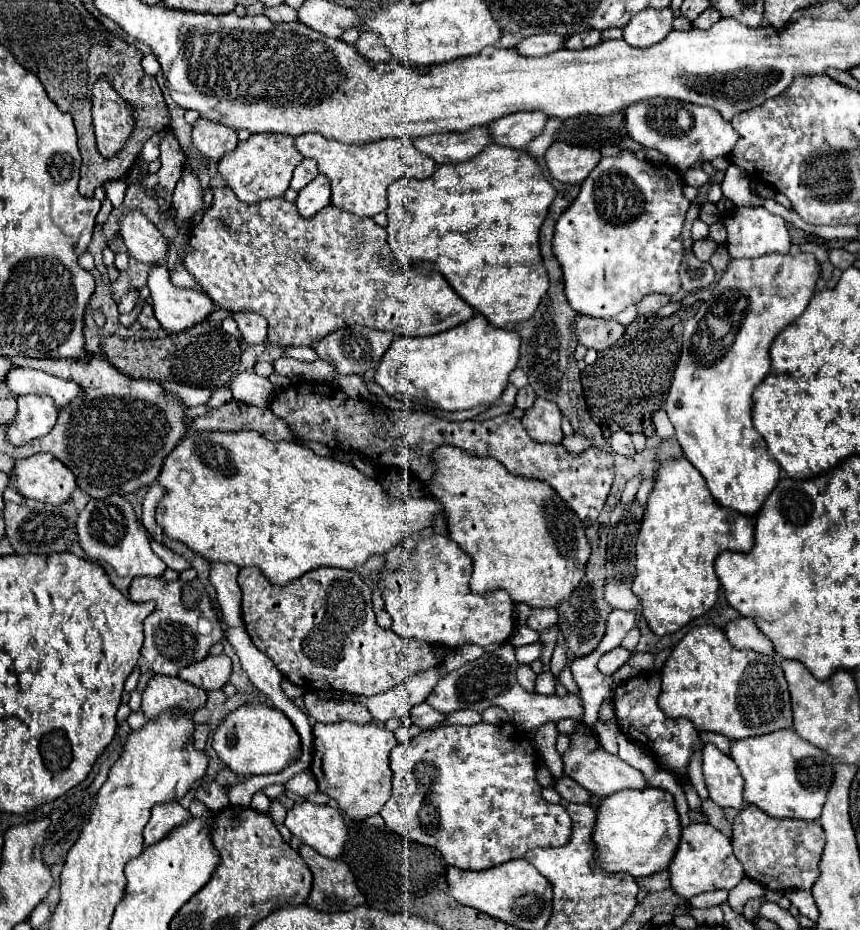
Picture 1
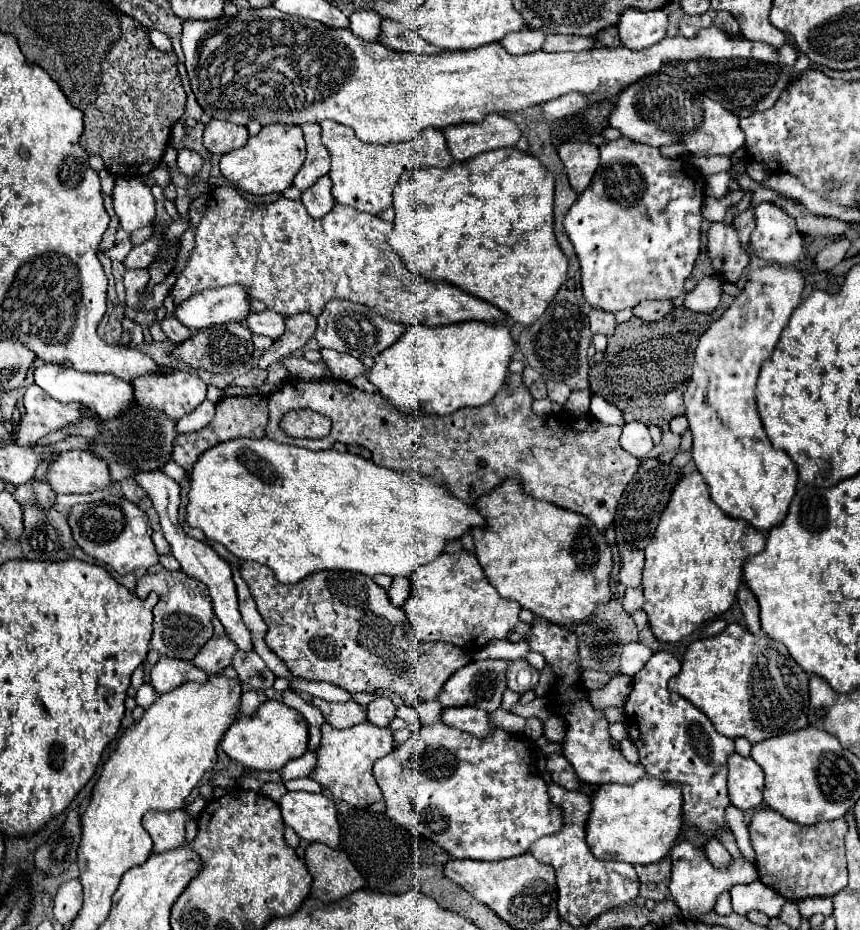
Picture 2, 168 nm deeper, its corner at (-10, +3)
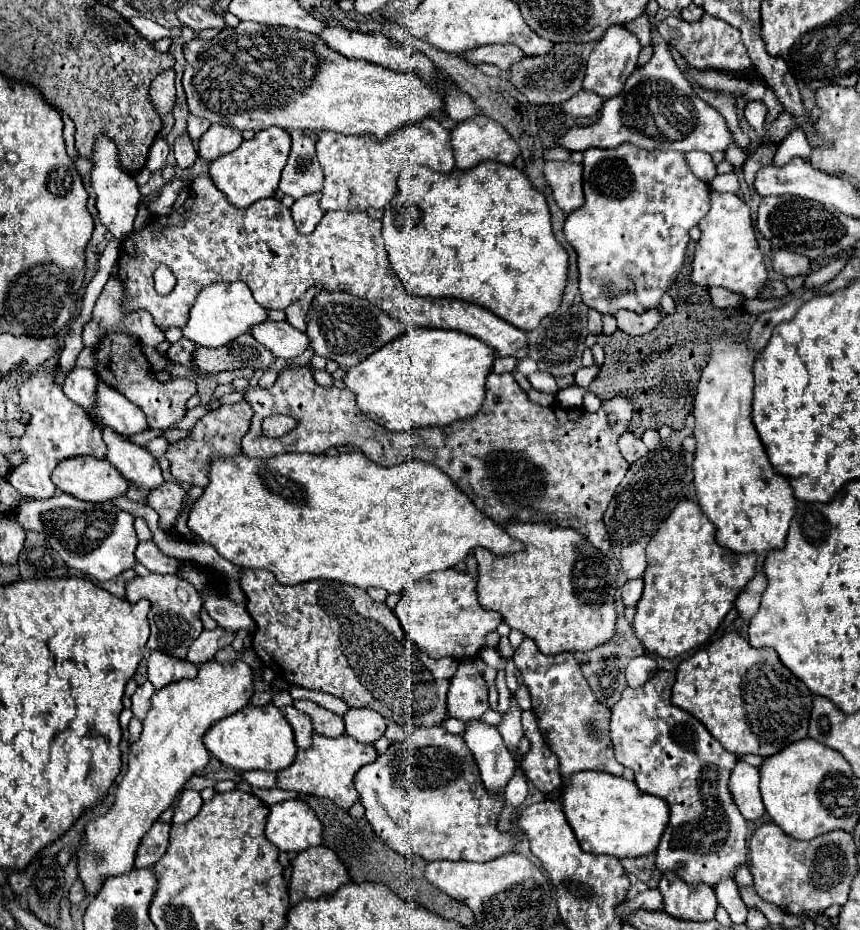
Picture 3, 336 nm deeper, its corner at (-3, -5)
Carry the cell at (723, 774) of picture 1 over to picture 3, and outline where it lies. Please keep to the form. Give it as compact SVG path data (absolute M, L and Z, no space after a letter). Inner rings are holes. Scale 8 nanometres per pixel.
M739 762L731 772L729 790L735 806L743 812L745 820L755 820L765 812L759 794L759 772L755 766Z

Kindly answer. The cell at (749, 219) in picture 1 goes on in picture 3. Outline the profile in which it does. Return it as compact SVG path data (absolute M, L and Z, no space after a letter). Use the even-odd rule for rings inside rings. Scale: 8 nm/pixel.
M771 250L771 264L773 270L783 274L783 276L799 276L799 274L809 274L809 258L797 256L789 250Z

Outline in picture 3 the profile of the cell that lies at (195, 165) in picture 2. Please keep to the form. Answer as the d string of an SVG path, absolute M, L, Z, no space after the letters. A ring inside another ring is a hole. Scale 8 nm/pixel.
M187 134L177 138L177 142L173 146L173 154L175 154L175 160L177 160L177 164L181 168L191 168L195 164L195 160L197 160L197 152L195 152L193 142L191 142L191 138Z

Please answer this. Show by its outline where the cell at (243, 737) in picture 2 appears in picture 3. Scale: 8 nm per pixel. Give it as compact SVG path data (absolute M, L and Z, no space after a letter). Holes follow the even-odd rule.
M267 704L263 708L253 708L247 706L217 724L209 728L209 732L203 738L207 750L225 766L235 768L239 772L249 772L249 770L267 770L267 772L279 772L281 768L293 764L297 746L295 746L295 736L293 728L283 716L279 708L273 704Z

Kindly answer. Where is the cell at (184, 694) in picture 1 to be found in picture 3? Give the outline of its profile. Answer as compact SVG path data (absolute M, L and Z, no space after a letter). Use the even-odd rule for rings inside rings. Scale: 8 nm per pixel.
M151 652L147 662L147 680L159 690L161 686L167 686L171 682L179 682L185 678L195 678L199 672L197 666L193 666L187 660L177 660L173 656Z

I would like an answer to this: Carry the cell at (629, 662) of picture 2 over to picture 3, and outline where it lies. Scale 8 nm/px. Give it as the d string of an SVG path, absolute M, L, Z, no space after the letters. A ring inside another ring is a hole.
M637 656L629 660L625 668L625 678L629 686L637 688L637 686L643 686L645 680L649 680L655 672L657 672L657 662L651 656Z

